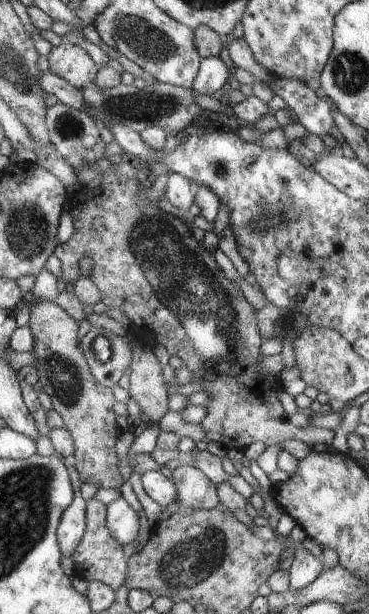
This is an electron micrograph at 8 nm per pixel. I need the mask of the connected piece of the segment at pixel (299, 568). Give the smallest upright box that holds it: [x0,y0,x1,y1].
[288,546,323,594]

